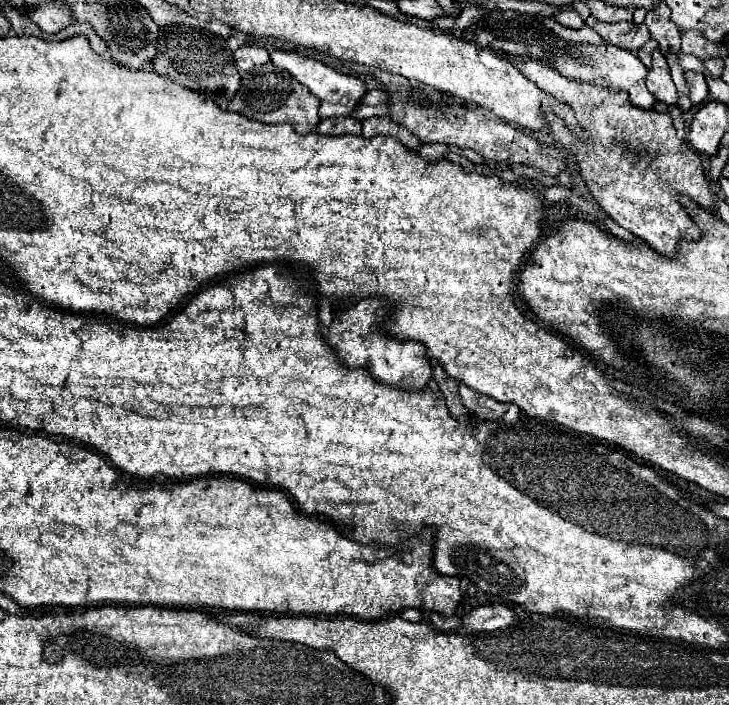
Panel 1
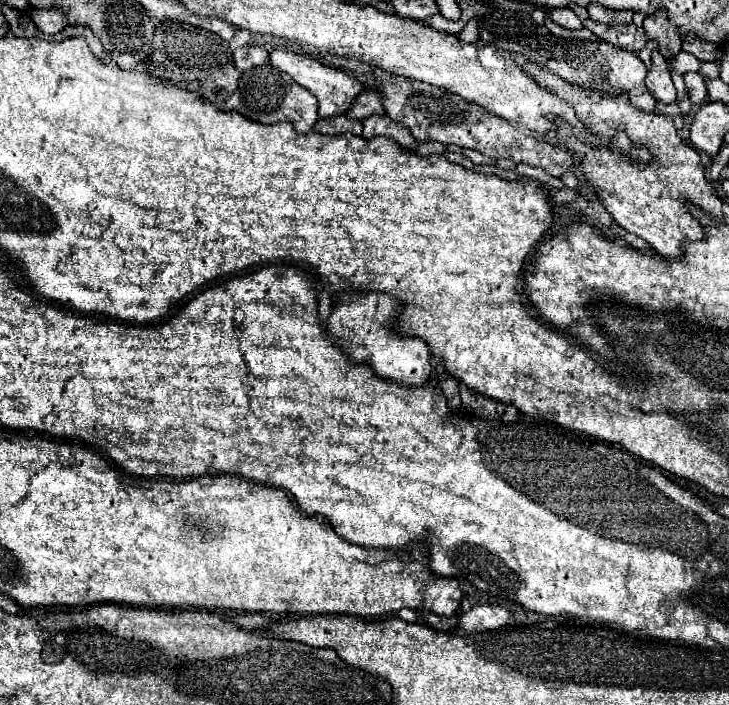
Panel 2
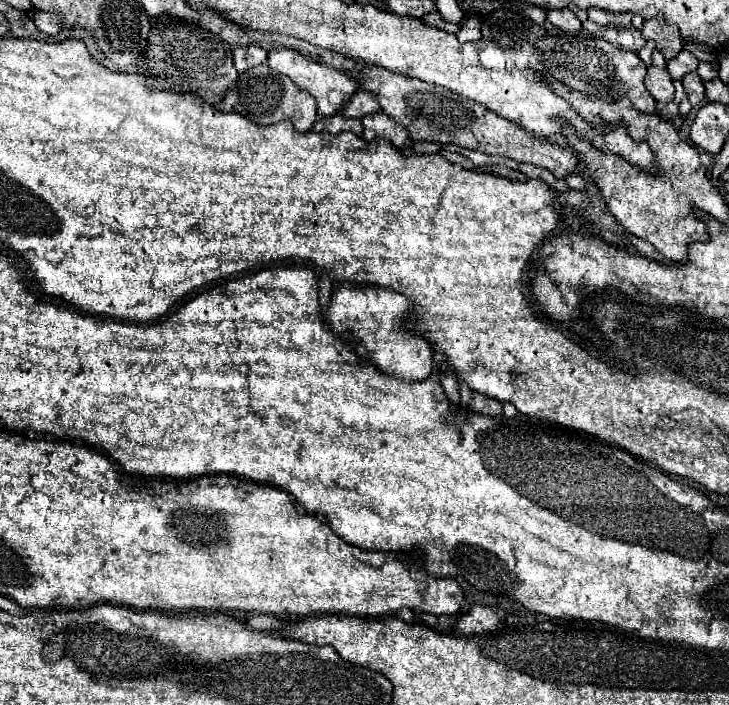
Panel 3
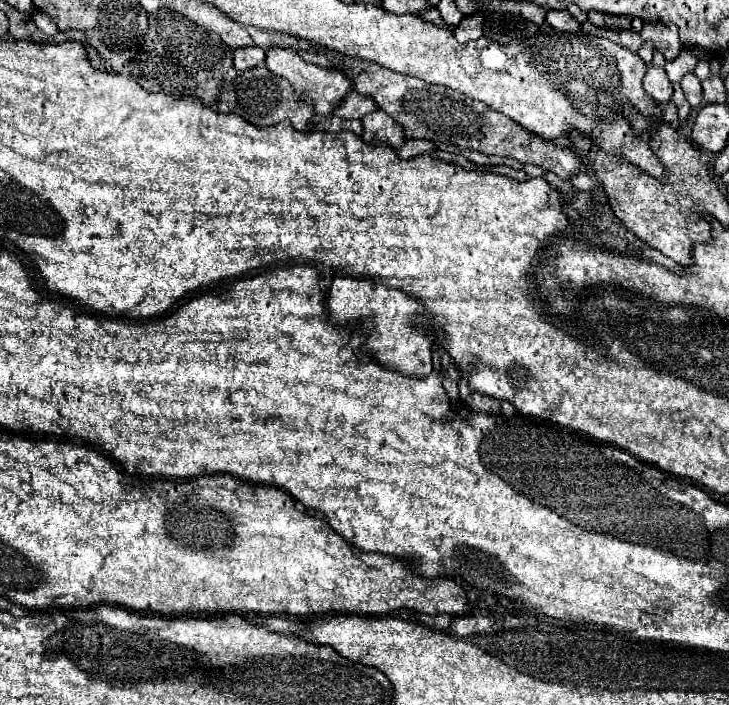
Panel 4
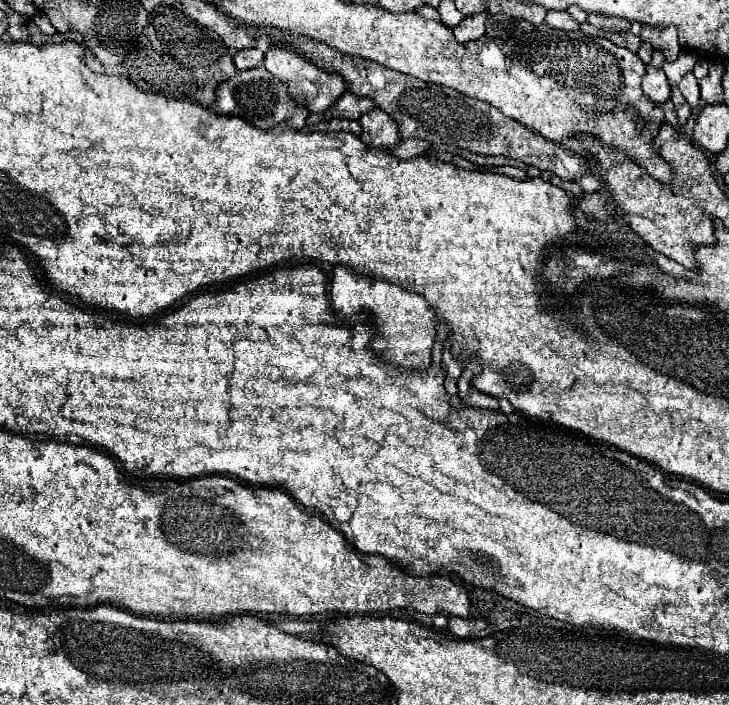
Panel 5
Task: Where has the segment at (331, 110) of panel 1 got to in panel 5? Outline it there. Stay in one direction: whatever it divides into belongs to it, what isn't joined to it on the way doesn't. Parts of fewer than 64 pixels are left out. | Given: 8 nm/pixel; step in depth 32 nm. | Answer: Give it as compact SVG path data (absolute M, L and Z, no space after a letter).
M270 46L268 52L264 54L264 64L272 76L276 76L280 82L288 86L290 96L296 98L300 106L306 106L310 112L316 112L316 114L328 110L338 100L338 96L346 90L346 84L338 74L328 74L316 68L314 64L308 64L302 56L298 56L294 50L288 50L288 48Z

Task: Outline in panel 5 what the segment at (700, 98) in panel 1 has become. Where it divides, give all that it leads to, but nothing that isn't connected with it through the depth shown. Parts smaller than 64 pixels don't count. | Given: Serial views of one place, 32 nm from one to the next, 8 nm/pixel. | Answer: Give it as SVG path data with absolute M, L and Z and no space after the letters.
M688 72L686 76L682 76L682 80L678 82L678 88L682 92L682 96L686 98L686 102L690 106L698 106L700 100L700 88L698 88L698 80L694 78L692 72Z

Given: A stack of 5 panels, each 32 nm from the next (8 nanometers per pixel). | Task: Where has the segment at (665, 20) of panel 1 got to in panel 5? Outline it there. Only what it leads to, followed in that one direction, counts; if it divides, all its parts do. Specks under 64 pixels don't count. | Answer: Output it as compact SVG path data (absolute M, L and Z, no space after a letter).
M644 26L640 38L642 38L642 42L650 42L654 50L660 50L668 62L676 60L680 54L680 44L678 44L678 36L676 36L674 26L668 26L668 28Z

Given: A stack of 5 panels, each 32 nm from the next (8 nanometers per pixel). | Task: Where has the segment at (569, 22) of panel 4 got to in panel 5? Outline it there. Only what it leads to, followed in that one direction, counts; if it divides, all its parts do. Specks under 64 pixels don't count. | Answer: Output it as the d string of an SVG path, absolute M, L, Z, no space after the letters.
M550 10L546 14L544 22L550 28L558 28L558 30L578 30L580 28L580 24L568 12L554 12L554 10Z

